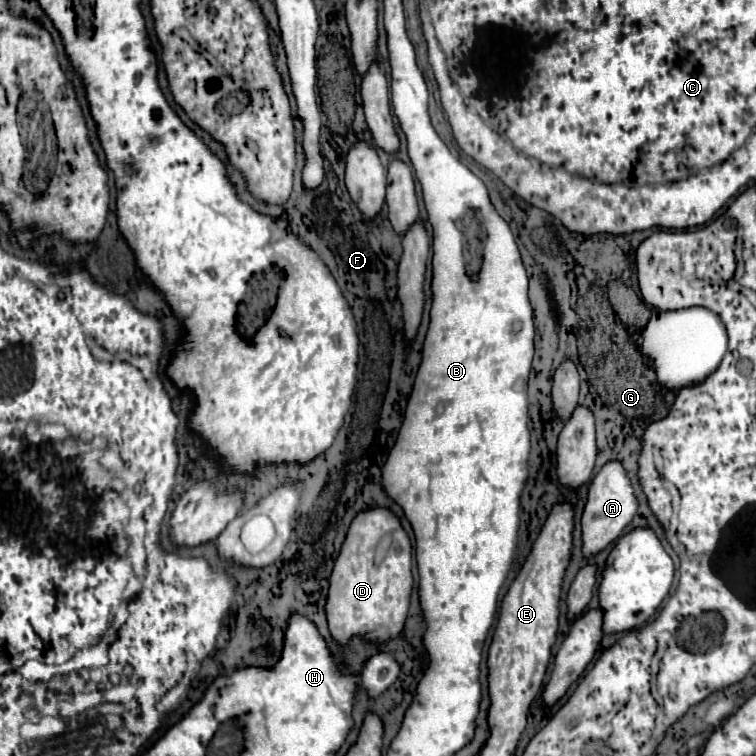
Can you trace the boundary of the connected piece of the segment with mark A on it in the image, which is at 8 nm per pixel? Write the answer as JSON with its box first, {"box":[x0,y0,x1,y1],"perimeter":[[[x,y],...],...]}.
{"box":[583,461,639,557],"perimeter":[[[609,461],[603,465],[603,469],[595,475],[589,495],[587,495],[587,505],[583,511],[583,555],[591,557],[605,549],[609,543],[617,541],[623,529],[633,521],[635,513],[639,509],[639,501],[635,495],[635,489],[631,485],[631,479],[621,465],[621,461]]]}

